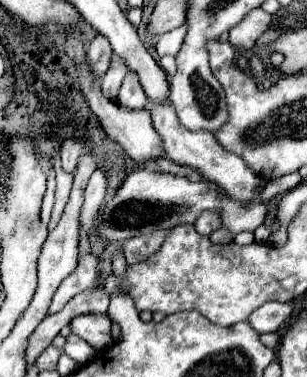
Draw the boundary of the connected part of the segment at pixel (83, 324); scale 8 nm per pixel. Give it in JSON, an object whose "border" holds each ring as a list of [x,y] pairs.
{"border":[[[100,314],[78,316],[70,322],[70,326],[76,336],[86,340],[96,350],[102,350],[114,344],[110,336],[110,318],[108,316],[100,316]]]}

